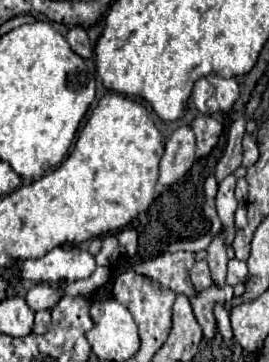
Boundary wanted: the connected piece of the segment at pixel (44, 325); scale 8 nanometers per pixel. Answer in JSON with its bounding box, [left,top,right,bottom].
[32,310,50,334]

